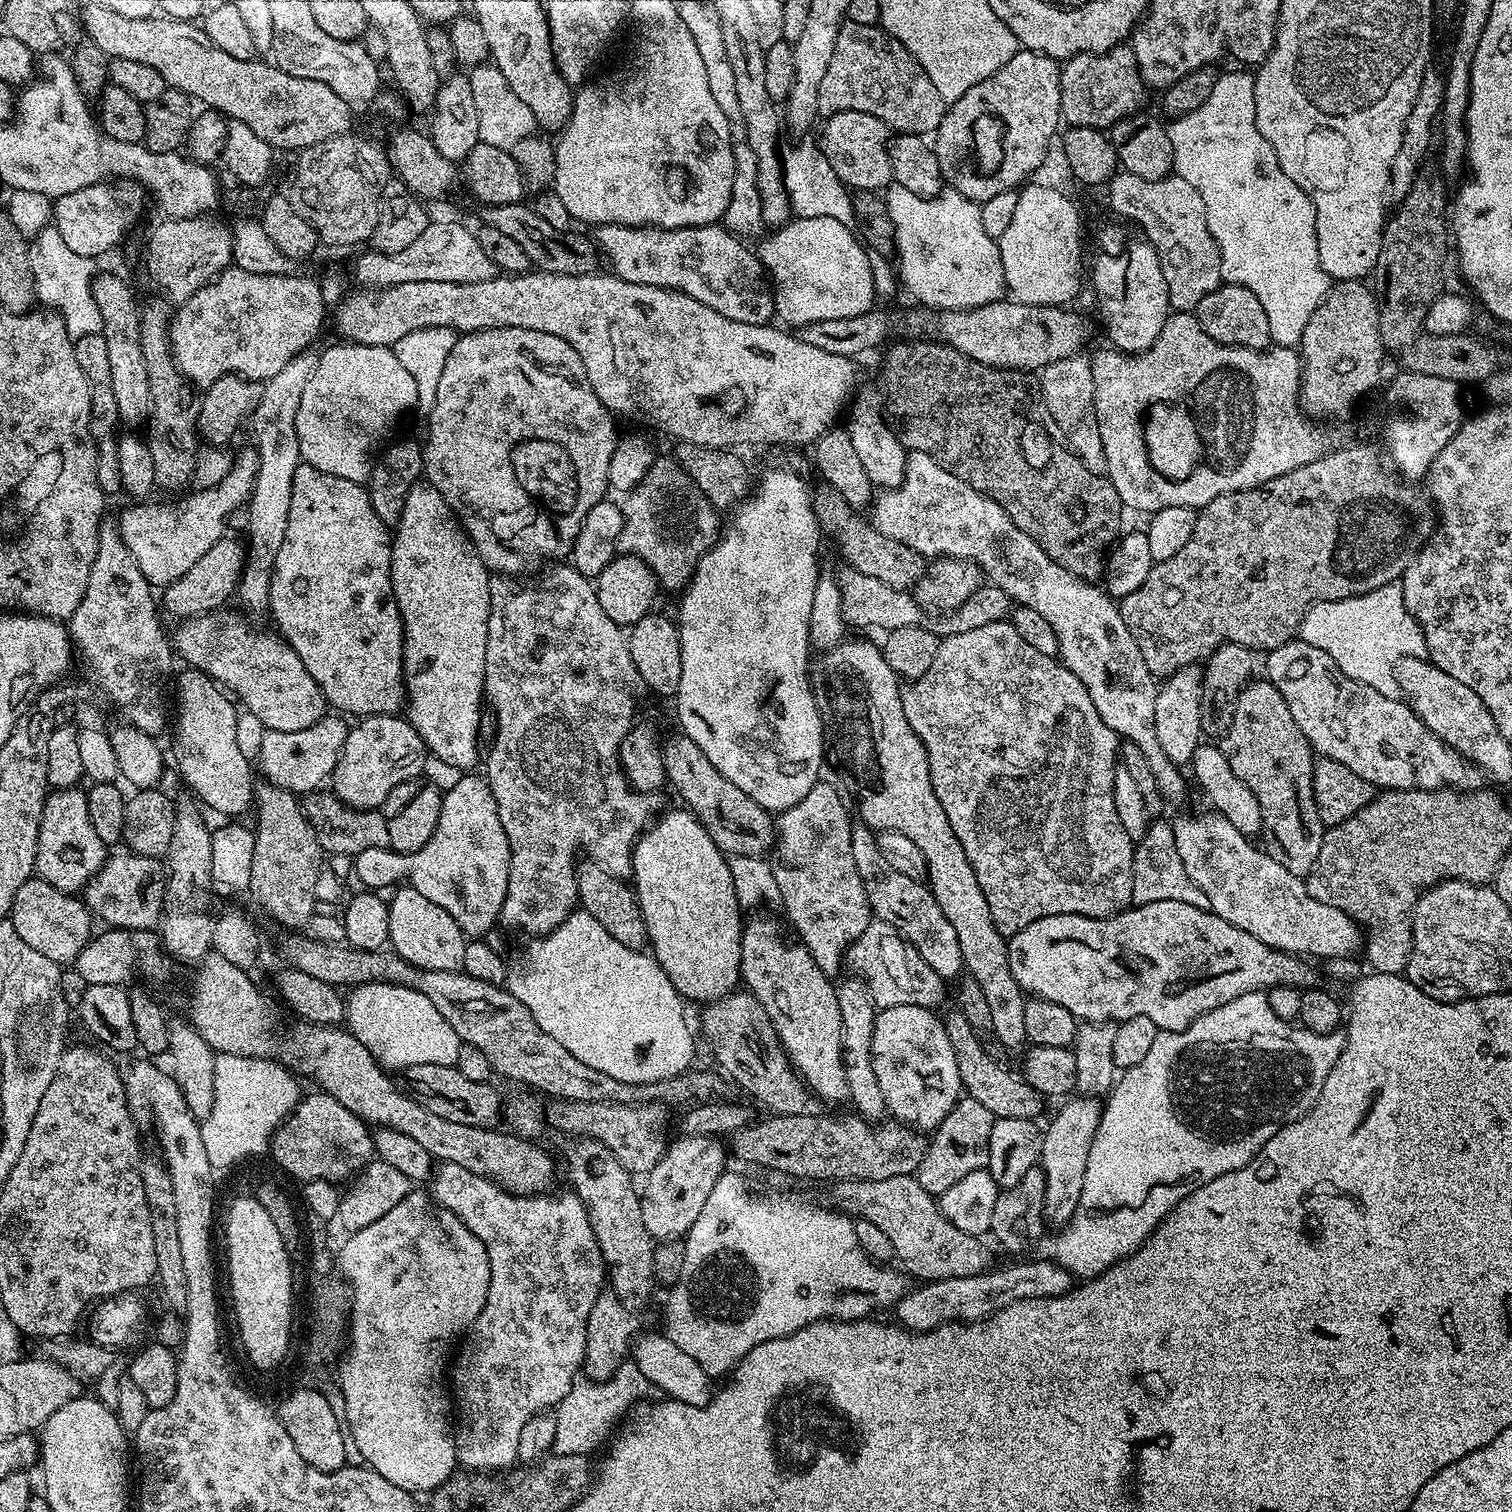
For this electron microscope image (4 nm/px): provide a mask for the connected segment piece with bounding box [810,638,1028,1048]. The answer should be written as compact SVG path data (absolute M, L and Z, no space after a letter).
M845 639L838 650L825 651L821 656L824 657L817 664L815 661L811 665L810 675L812 693L824 727L827 763L836 767L837 774L856 795L856 800L860 803L859 819L863 823L877 833L904 834L922 850L928 864L927 879L934 898L938 906L942 906L942 914L946 914L950 926L954 926L954 934L958 934L958 946L962 946L966 972L978 981L987 1005L990 1006L993 1022L991 1035L996 1035L997 1040L1006 1048L1024 1048L1028 1038L1024 1009L1026 994L1020 989L1018 982L1014 982L1014 974L1010 974L1008 942L994 926L990 902L986 902L986 894L982 894L982 886L974 874L974 866L970 866L970 858L966 858L966 850L962 850L962 842L958 842L950 826L950 818L946 818L942 802L938 802L938 794L934 794L930 762L924 744L916 737L906 718L901 681L896 672L890 670L883 651L877 645L875 648L868 640Z

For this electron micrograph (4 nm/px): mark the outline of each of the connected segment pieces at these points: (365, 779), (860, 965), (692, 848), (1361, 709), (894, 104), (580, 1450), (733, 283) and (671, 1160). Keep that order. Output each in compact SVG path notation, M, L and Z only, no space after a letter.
M400 714L365 716L360 724L349 727L336 769L330 777L331 791L349 808L379 809L390 798L390 790L423 773L424 759L430 755L424 740Z
M872 919L848 949L846 960L850 968L852 964L856 971L853 973L867 983L872 1003L877 1009L905 1004L936 1010L944 1000L945 980L926 964L922 954L918 954L909 940L904 939L898 930L894 930L894 926L890 926L890 922Z
M679 811L661 815L661 820L657 819L637 840L636 849L632 851L632 876L636 880L634 891L642 918L646 918L651 955L656 957L666 978L670 978L674 990L678 990L685 1001L697 1000L704 1006L737 991L741 983L742 909L735 896L729 857L721 852L714 838L706 834L706 826L698 822L693 812Z
M1293 638L1282 646L1271 649L1267 653L1268 672L1266 679L1286 698L1286 706L1290 706L1290 718L1306 734L1313 753L1319 754L1325 760L1342 762L1342 766L1349 766L1354 774L1358 774L1364 781L1368 781L1374 788L1380 790L1394 789L1436 789L1451 787L1457 791L1479 791L1486 782L1483 771L1472 761L1464 759L1438 734L1434 734L1414 714L1414 710L1403 699L1387 696L1374 686L1366 686L1338 666L1326 650L1318 650L1318 646L1310 646L1310 642Z
M849 19L838 30L838 38L834 42L834 54L830 54L830 67L822 78L822 90L818 90L818 113L827 118L845 112L858 110L862 114L874 114L884 124L887 124L893 133L909 132L915 136L927 137L935 133L936 127L942 122L946 105L942 94L938 94L938 86L930 82L930 74L898 42L883 28L874 24L859 24Z
M633 1360L620 1364L615 1374L608 1380L593 1381L589 1378L578 1378L567 1392L566 1398L555 1408L557 1429L552 1443L552 1452L562 1454L589 1455L611 1437L614 1424L635 1405L639 1399L645 1399L652 1387L649 1379Z
M602 224L595 232L594 243L603 259L604 256L608 259L611 275L626 282L686 293L723 317L746 325L769 324L775 317L773 291L760 257L723 225L666 229L651 225Z
M681 1135L680 1140L676 1140L667 1145L664 1150L664 1157L646 1173L643 1177L644 1188L642 1184L642 1191L640 1192L640 1205L642 1206L642 1222L646 1222L646 1230L657 1241L671 1240L673 1238L687 1237L689 1230L694 1226L694 1222L698 1222L698 1214L702 1214L702 1206L706 1206L706 1198L710 1198L710 1190L714 1190L714 1182L718 1182L718 1178L724 1175L726 1165L724 1165L724 1152L726 1156L726 1144L723 1139L715 1136L685 1136Z

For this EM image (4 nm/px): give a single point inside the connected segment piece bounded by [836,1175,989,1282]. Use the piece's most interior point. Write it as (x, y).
(931, 1248)

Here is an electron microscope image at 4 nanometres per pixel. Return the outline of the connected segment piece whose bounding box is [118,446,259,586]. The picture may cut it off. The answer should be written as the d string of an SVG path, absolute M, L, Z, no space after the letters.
M249 446L249 448L242 449L240 453L238 451L235 453L230 474L226 474L222 482L218 482L215 488L196 490L193 496L185 498L184 504L129 503L129 508L118 516L122 542L126 542L126 550L130 550L134 562L138 562L138 570L142 570L149 584L153 586L173 584L178 578L182 578L182 574L186 574L186 570L190 570L190 566L194 566L194 562L198 562L198 558L202 558L202 554L206 554L206 550L210 550L217 542L225 539L224 527L227 526L232 512L238 511L240 507L241 511L249 503L258 470L259 454L255 447Z

